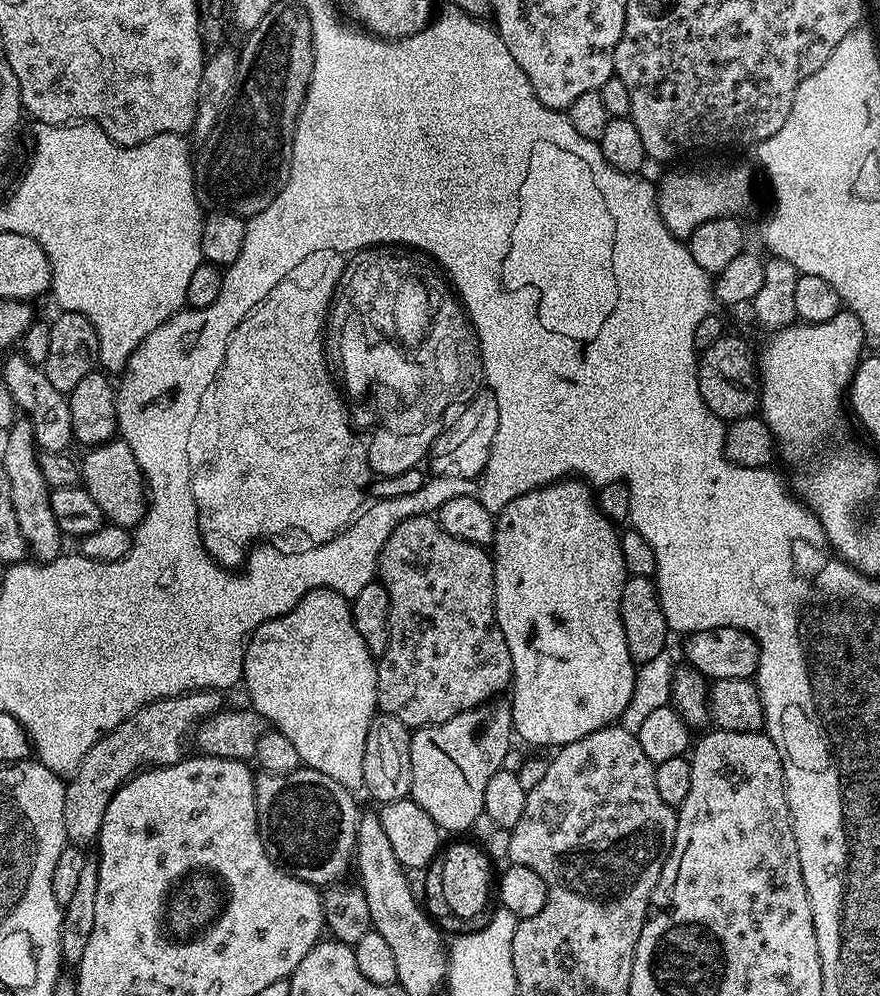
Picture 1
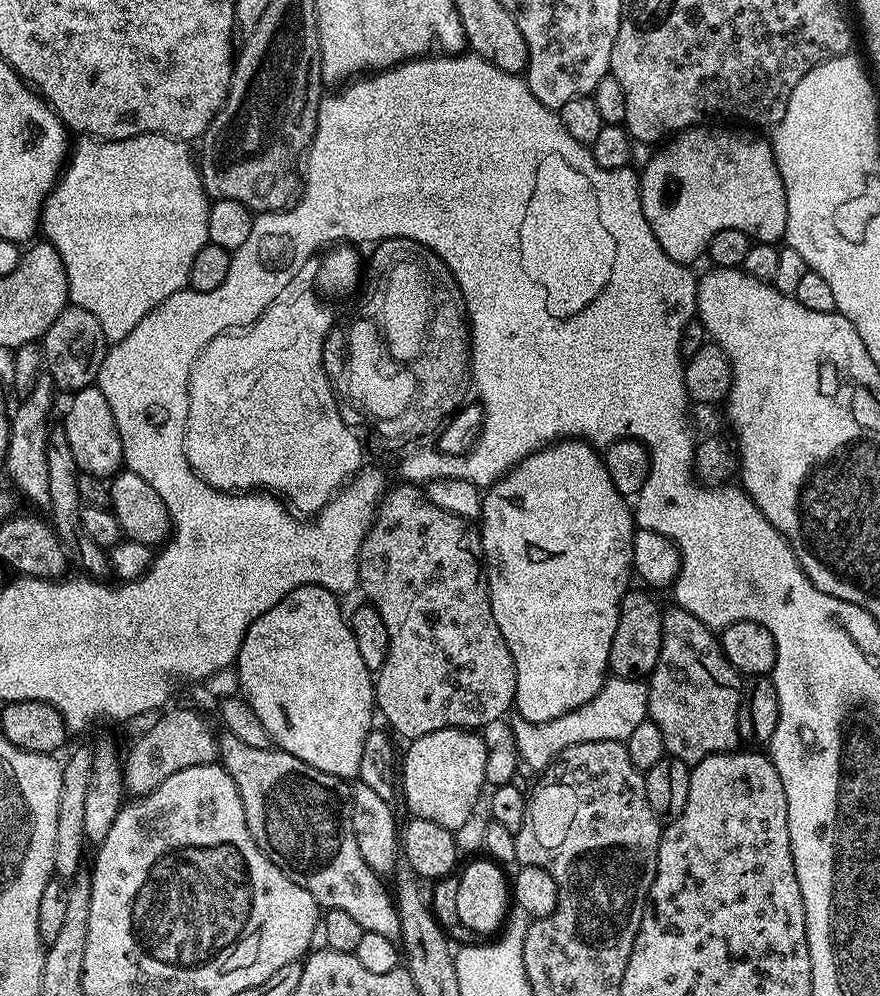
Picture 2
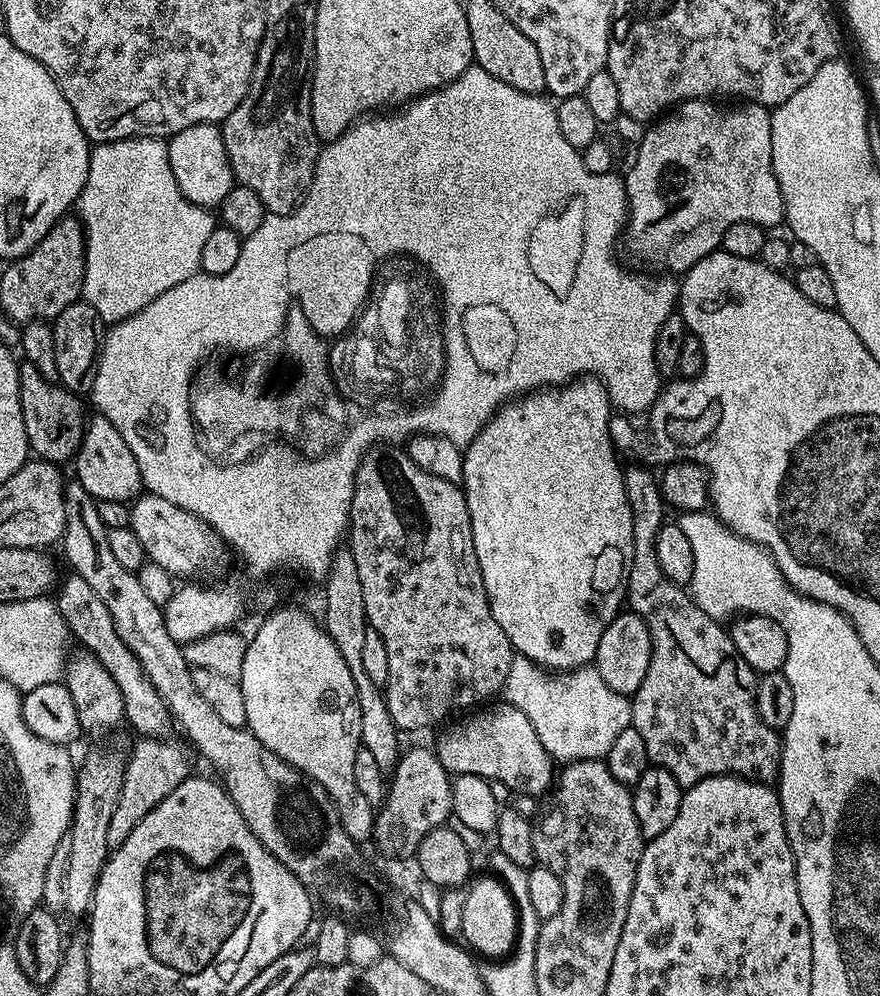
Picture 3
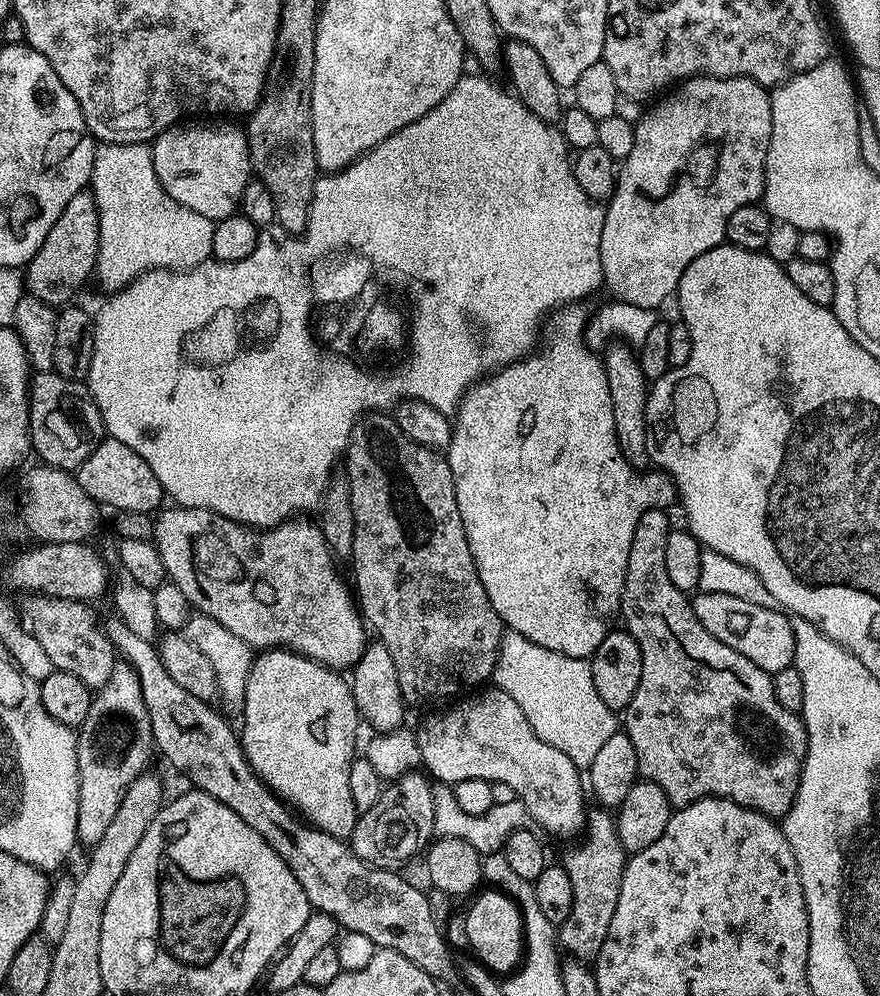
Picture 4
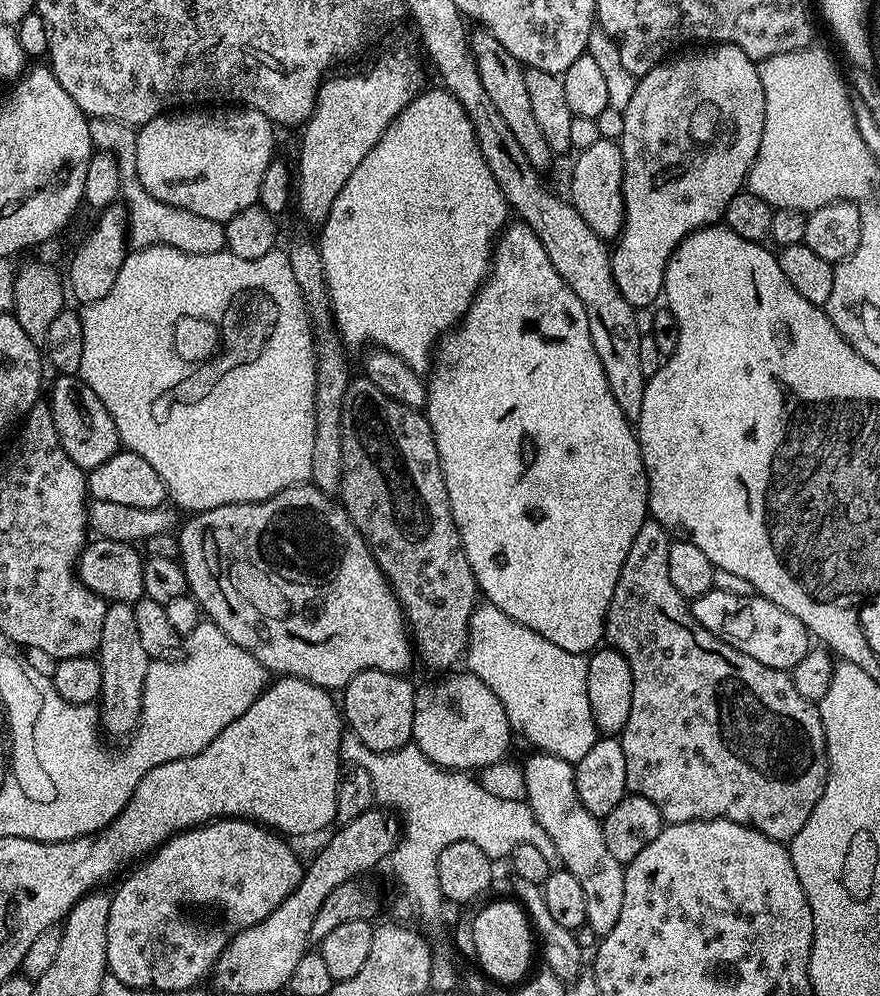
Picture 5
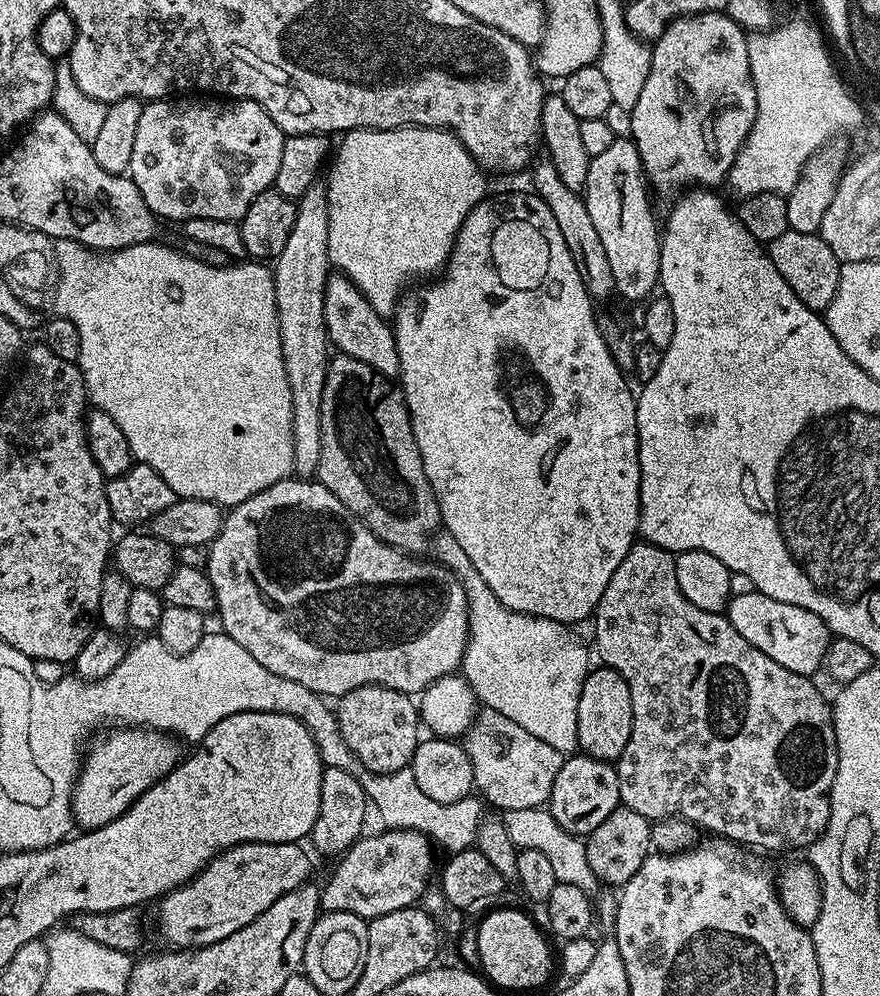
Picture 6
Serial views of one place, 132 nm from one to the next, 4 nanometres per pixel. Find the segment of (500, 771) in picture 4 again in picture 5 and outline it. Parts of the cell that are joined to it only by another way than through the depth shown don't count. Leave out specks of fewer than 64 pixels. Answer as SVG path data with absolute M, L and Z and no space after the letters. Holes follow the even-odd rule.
M460 671L417 689L411 741L441 768L470 772L503 761L514 733L498 696L476 675ZM533 753L523 763L525 776L526 802L531 806L539 824L555 844L561 864L582 885L586 895L587 927L598 938L614 930L622 912L625 898L625 865L606 847L603 823L584 806L577 797L575 767L548 753Z

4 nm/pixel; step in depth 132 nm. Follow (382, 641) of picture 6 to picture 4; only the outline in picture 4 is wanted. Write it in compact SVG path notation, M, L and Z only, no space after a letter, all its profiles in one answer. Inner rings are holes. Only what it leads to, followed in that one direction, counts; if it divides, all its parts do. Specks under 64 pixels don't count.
M165 507L155 517L154 543L158 554L162 558L162 566L164 567L167 579L171 583L176 584L178 590L182 590L182 594L186 594L189 605L199 615L214 618L214 622L222 622L222 626L226 626L226 630L230 630L230 634L238 634L238 638L242 638L242 642L246 642L248 647L253 650L283 648L289 652L297 652L300 656L305 656L306 659L318 662L322 666L333 670L351 670L356 665L358 658L366 647L366 639L364 640L366 621L354 599L354 592L350 587L349 581L347 579L344 581L340 577L339 570L334 566L336 565L334 557L329 551L326 538L323 537L323 530L320 528L319 523L312 521L311 524L308 518L289 518L283 520L281 524L275 524L272 528L261 530L259 528L249 528L247 524L239 524L236 520L220 516L218 513L211 512L205 508L171 507Z

